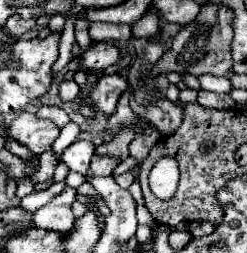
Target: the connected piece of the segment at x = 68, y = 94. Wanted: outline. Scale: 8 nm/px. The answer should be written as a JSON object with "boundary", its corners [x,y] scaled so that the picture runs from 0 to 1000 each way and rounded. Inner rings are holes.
{"boundary":[[[300,316],[251,320],[239,336],[239,387],[275,403],[291,395],[320,364],[320,340]]]}

